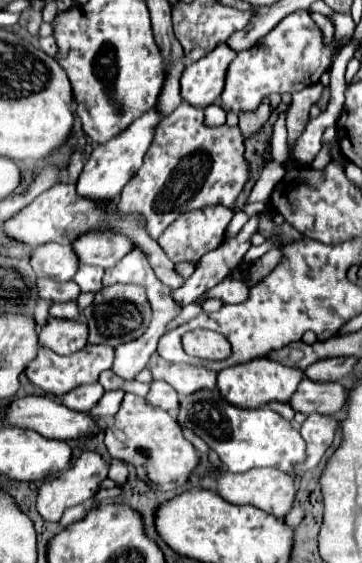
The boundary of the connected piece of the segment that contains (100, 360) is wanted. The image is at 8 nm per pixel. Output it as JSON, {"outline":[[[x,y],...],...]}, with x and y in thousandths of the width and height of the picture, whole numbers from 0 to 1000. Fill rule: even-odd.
{"outline":[[[240,613],[240,620],[229,620],[218,627],[202,627],[196,634],[174,634],[174,631],[141,627],[141,620],[108,620],[102,634],[75,648],[69,666],[80,670],[80,677],[108,684],[124,698],[169,705],[169,702],[180,702],[185,694],[196,694],[196,691],[207,691],[218,684],[268,680],[273,663],[301,655],[307,641],[312,641],[312,620],[290,616],[290,613],[279,613],[279,616]]]}

